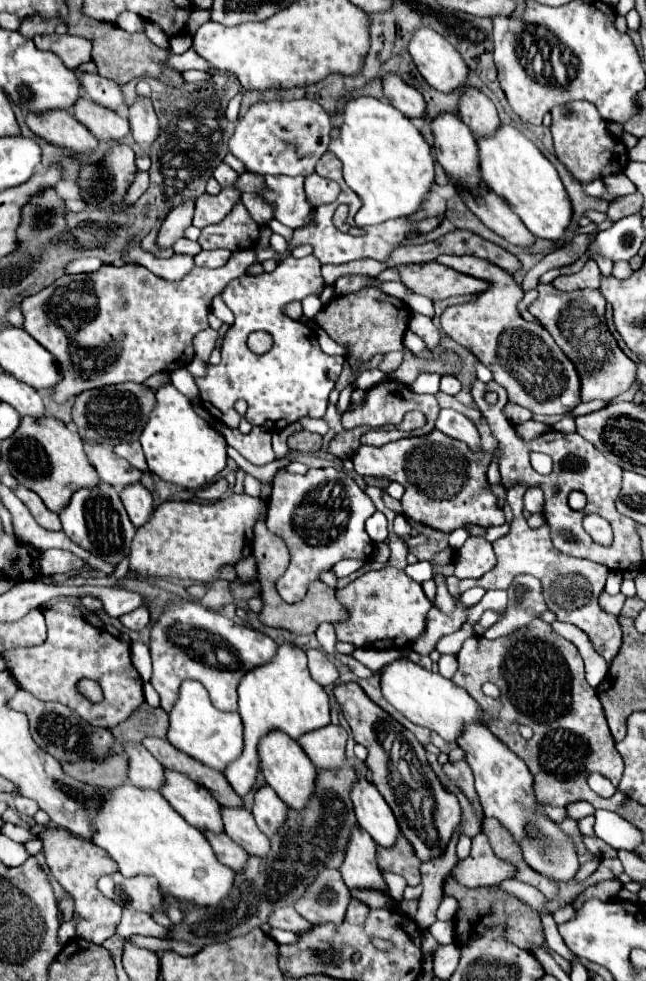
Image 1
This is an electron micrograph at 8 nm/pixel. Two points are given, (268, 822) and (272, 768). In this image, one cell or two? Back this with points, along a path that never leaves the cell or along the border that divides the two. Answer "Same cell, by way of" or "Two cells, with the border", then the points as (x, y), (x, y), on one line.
Two cells, with the border (263, 783), (272, 787), (275, 793), (290, 808)

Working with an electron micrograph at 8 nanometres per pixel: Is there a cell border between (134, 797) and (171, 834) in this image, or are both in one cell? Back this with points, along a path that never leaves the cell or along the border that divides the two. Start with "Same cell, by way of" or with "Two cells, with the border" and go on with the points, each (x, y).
Same cell, by way of (150, 816)

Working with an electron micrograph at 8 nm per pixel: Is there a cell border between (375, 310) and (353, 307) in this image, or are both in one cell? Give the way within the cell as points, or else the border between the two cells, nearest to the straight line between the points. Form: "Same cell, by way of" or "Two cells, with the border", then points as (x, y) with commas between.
Same cell, by way of (364, 309)

